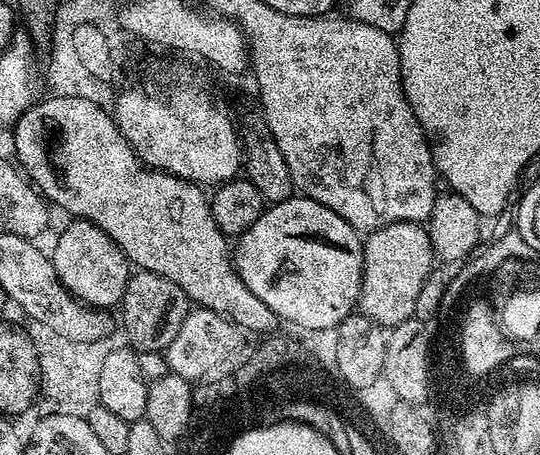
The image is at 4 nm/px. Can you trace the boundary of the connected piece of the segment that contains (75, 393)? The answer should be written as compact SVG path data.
M31 320L25 323L24 329L36 348L41 393L58 405L55 406L57 413L86 419L88 412L99 405L100 368L112 349L111 339L104 337L90 343L68 340L52 328Z

